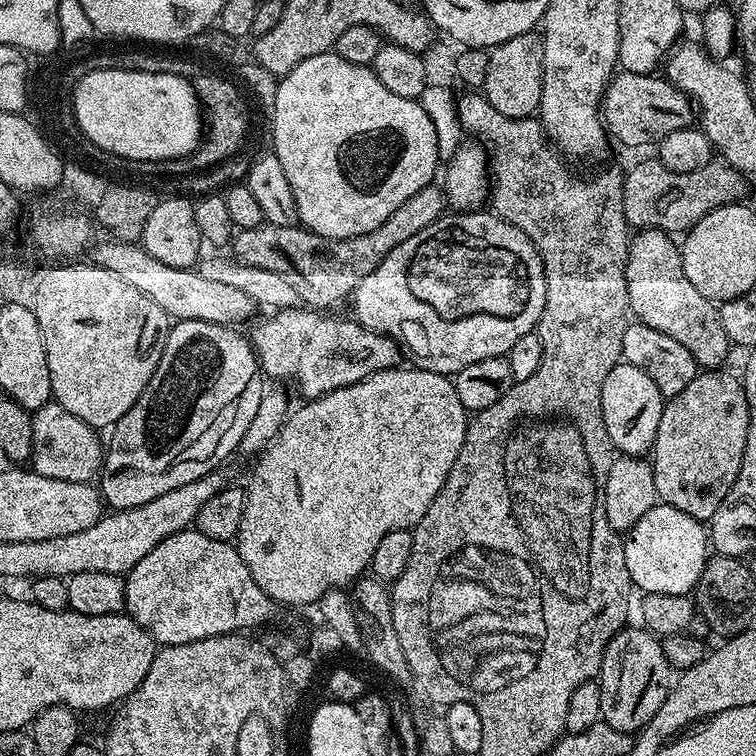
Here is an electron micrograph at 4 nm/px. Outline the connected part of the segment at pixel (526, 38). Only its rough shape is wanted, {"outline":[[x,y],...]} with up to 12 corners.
{"outline":[[544,37],[488,52],[482,95],[508,120],[539,113]]}

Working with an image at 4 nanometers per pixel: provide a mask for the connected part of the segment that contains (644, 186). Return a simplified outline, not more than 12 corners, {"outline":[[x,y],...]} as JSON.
{"outline":[[658,158],[624,172],[629,229],[684,234],[741,203],[723,162],[678,174]]}

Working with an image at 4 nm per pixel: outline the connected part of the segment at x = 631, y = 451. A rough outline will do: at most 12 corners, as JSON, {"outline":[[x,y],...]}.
{"outline":[[638,366],[602,382],[602,418],[617,453],[643,457],[666,397]]}

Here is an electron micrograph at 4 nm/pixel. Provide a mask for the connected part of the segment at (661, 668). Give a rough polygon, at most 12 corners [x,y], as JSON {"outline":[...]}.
{"outline":[[620,629],[598,677],[602,720],[639,732],[674,683],[663,643]]}

